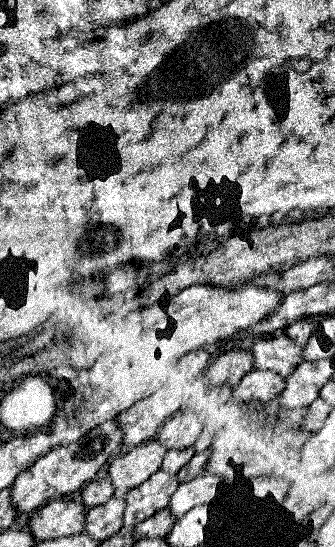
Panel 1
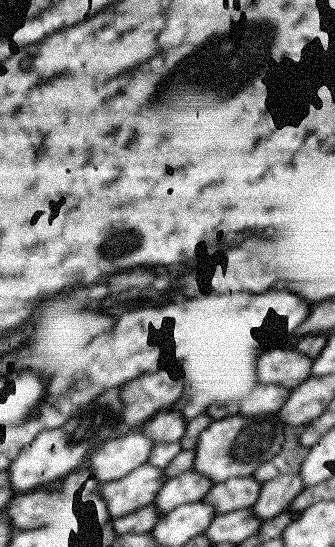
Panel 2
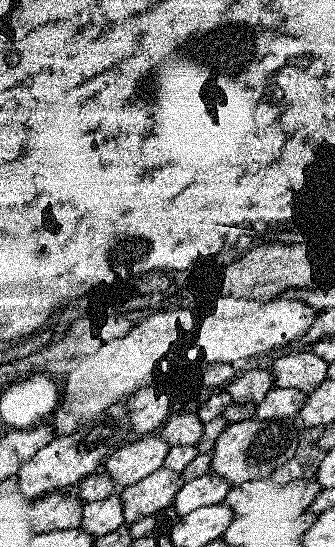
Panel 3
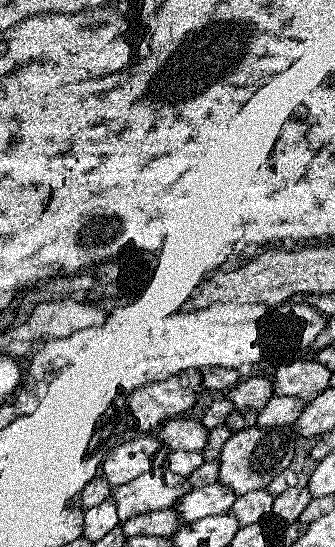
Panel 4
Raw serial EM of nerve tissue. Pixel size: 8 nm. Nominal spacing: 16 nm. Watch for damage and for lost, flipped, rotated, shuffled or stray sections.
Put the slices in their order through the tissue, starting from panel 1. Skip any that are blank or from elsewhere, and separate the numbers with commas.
1, 3, 4, 2

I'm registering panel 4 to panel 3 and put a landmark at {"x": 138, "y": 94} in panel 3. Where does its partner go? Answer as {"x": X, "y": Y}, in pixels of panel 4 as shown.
{"x": 145, "y": 94}

